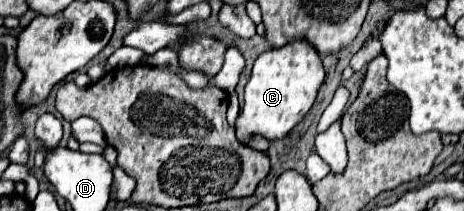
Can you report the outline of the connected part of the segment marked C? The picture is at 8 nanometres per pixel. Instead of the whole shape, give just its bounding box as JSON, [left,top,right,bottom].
[235,40,325,146]

